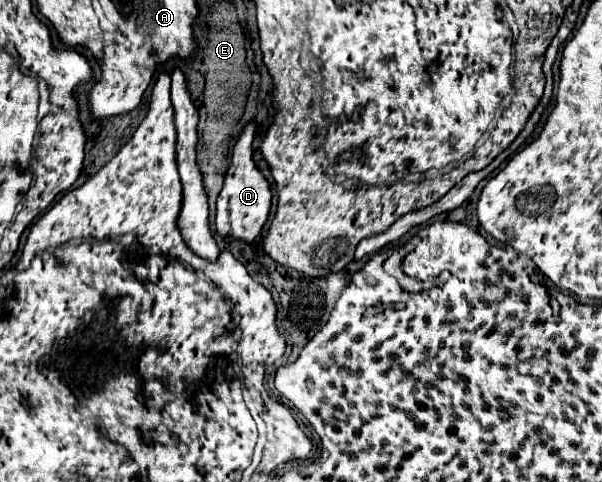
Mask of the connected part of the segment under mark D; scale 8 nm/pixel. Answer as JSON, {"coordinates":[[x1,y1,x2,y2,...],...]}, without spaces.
{"coordinates":[[254,123,246,125,242,131,238,143,234,145,234,157,232,165,226,171,224,187,218,195,216,203,216,231,222,237,240,239,246,243,254,243,254,239,260,235,272,207,272,191,266,177,260,173,252,159,252,139,254,139]]}

